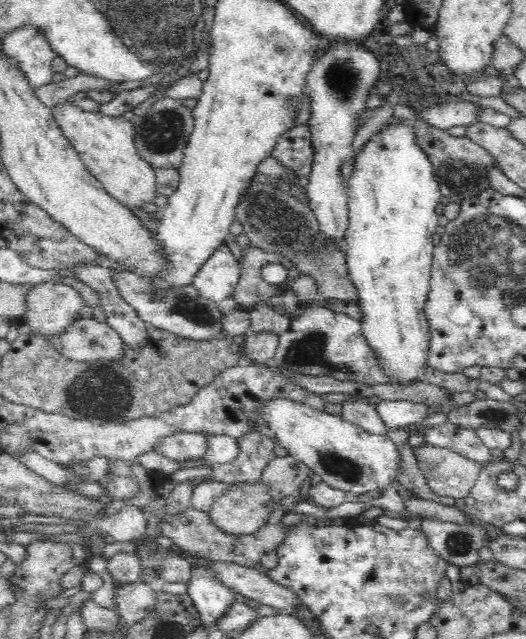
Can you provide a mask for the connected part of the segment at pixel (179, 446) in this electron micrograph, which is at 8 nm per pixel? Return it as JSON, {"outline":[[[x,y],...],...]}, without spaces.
{"outline":[[[177,433],[160,441],[159,449],[163,455],[174,461],[204,461],[209,450],[209,441],[205,433]]]}

